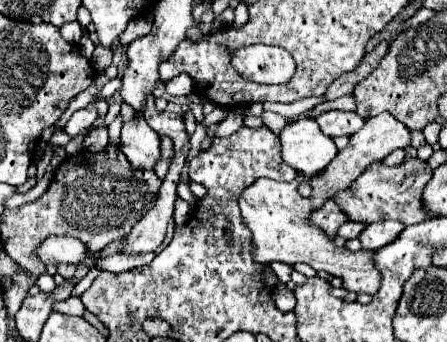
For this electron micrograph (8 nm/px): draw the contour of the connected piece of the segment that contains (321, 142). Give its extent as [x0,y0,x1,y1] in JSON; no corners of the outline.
[279,118,337,174]

